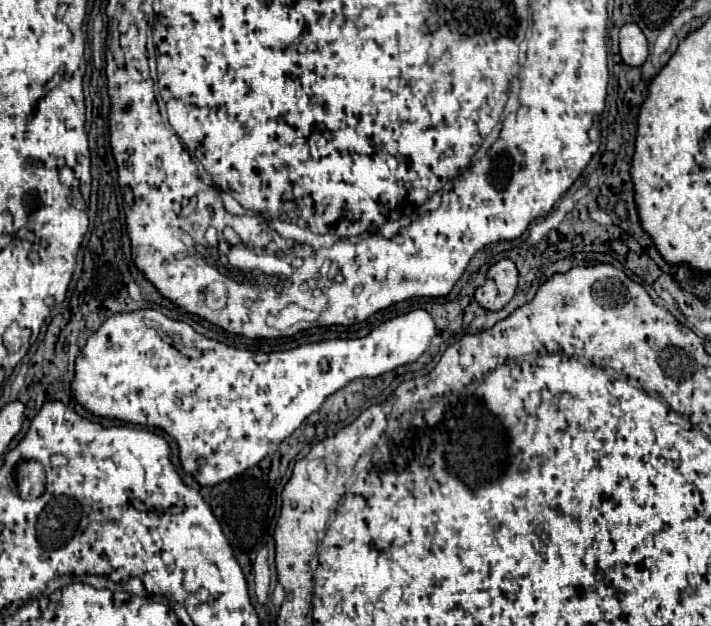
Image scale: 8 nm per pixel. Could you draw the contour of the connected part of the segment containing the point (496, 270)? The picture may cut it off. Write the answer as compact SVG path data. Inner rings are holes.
M501 259L487 271L485 283L481 287L477 287L475 301L487 311L501 311L511 301L515 291L517 291L517 267L509 259Z

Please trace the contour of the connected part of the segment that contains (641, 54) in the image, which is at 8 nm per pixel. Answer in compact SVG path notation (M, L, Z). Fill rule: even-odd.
M627 23L627 25L621 27L621 31L619 31L619 47L621 47L623 61L627 65L633 65L633 67L643 65L647 55L649 55L647 39L645 39L643 31L635 23Z

